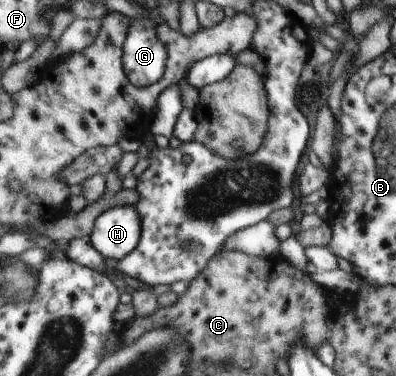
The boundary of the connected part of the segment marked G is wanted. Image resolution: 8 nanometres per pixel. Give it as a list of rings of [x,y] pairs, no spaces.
[[[141,17],[131,21],[123,45],[123,67],[135,87],[149,87],[165,75],[169,51],[159,38],[157,27],[159,23]]]

